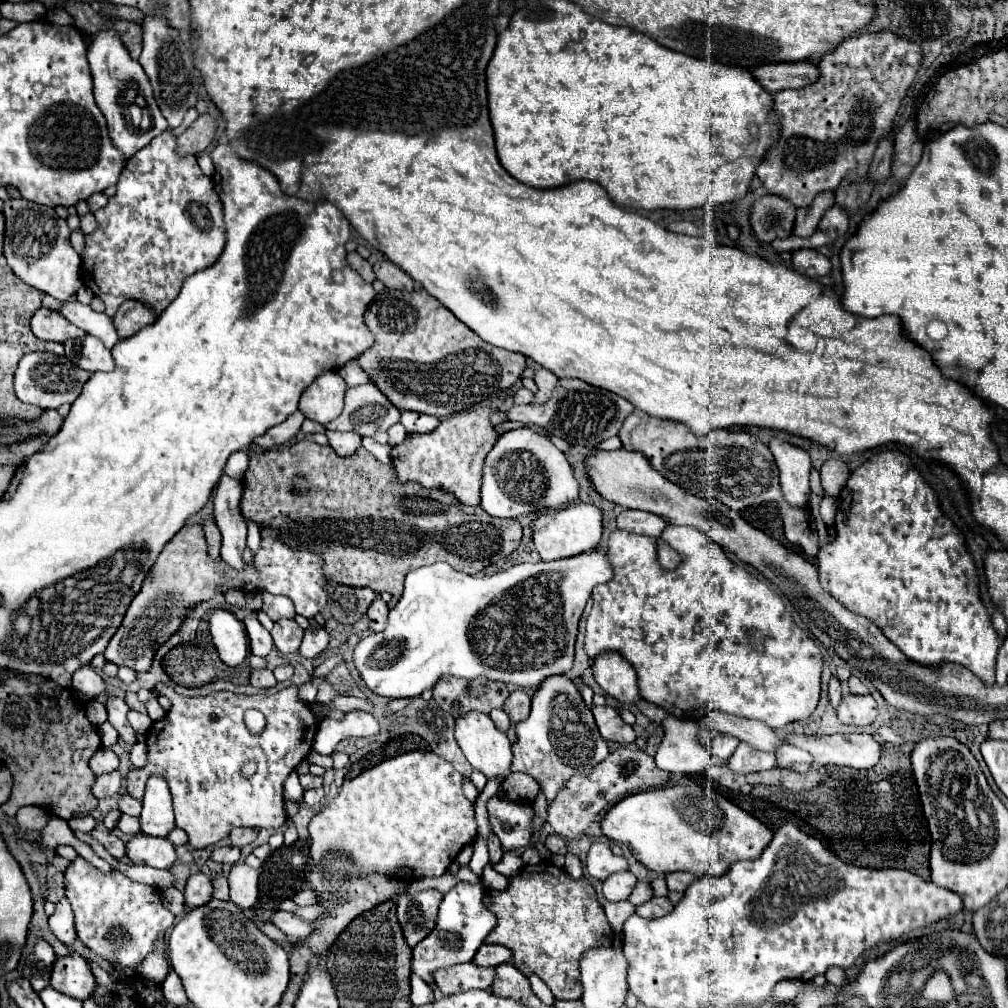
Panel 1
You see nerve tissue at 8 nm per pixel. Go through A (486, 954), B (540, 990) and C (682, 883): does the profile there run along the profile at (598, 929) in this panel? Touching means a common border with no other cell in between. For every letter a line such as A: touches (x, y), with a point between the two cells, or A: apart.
A: touches (504, 946)
B: touches (544, 982)
C: apart

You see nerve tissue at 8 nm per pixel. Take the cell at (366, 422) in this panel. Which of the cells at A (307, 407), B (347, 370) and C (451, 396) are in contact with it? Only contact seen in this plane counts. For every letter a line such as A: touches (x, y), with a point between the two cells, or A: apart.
A: touches (342, 408)
B: touches (359, 384)
C: touches (385, 396)

